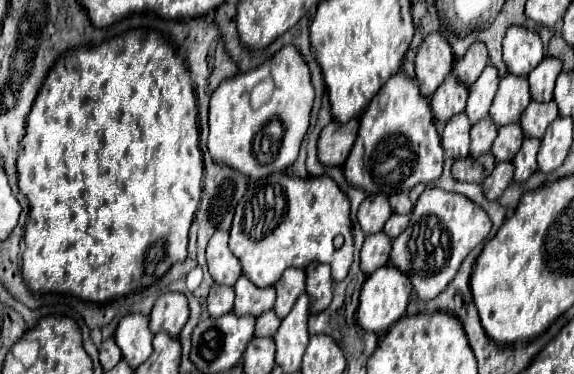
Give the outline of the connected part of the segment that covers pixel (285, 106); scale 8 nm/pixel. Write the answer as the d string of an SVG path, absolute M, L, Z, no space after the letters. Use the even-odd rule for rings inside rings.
M295 46L281 48L261 66L237 74L229 80L223 80L217 86L217 92L213 92L209 106L209 142L207 142L209 154L213 156L213 160L229 164L231 168L239 170L251 180L259 180L273 172L287 170L297 160L303 136L309 128L313 98L315 98L315 88L311 84L311 72L305 58Z

